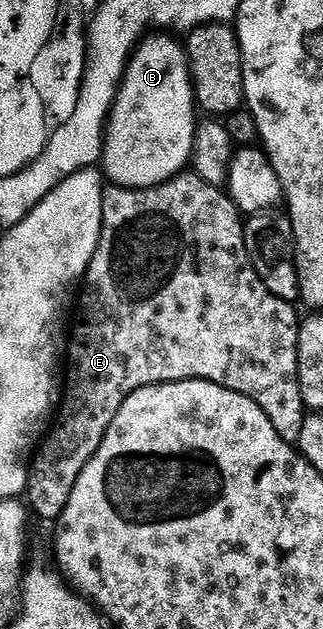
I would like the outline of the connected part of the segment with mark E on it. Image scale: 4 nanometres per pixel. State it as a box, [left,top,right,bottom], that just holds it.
[26,172,306,524]

